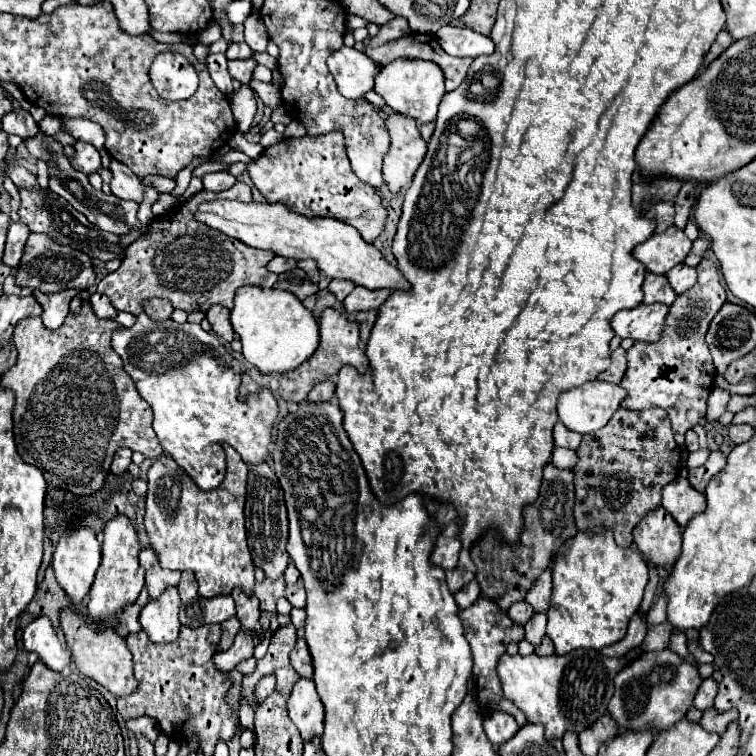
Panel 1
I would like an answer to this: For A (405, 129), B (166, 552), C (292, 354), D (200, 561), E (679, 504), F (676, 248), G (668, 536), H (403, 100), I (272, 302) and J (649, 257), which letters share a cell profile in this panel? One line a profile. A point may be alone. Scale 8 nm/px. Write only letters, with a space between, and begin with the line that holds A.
A
B D
C I
E
F J
G
H

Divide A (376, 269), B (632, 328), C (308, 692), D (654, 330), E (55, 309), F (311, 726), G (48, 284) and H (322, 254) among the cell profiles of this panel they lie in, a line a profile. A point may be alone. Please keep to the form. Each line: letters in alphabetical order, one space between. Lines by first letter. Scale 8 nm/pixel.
A H
B D
C F
E
G

